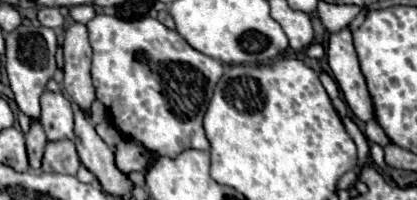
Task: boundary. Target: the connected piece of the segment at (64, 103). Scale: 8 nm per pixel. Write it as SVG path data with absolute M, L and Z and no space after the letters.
M61 92L41 94L41 126L47 140L73 140L73 108Z

